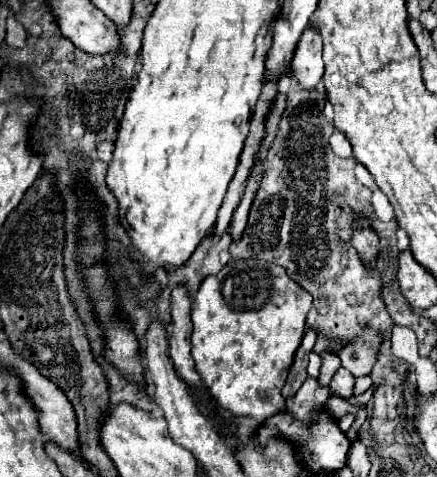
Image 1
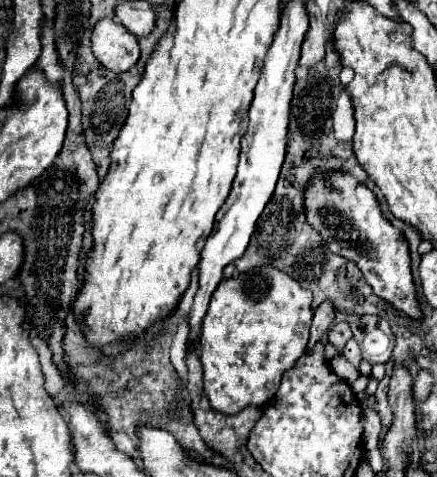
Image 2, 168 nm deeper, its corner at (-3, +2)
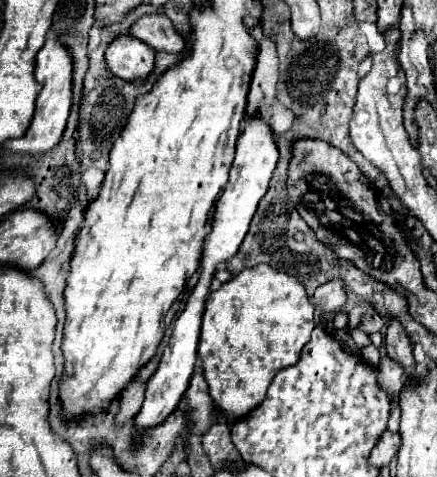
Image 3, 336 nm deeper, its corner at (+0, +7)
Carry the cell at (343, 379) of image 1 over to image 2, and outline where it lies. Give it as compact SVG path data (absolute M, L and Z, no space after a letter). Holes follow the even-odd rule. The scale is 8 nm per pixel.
M350 338L350 340L348 340L346 348L342 350L342 356L344 356L344 358L346 358L346 360L352 364L352 366L356 366L356 368L360 366L360 360L362 360L362 358L360 358L358 344L356 344L356 340L354 340L354 338Z

